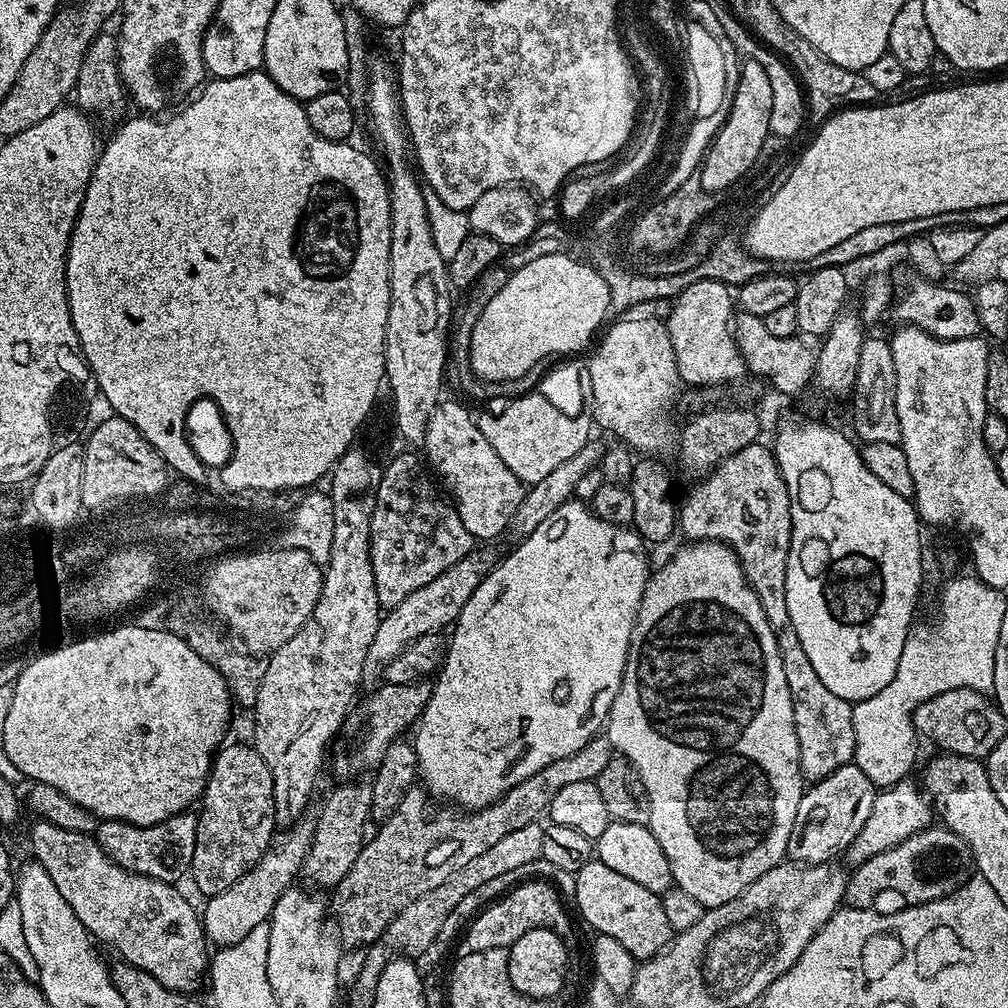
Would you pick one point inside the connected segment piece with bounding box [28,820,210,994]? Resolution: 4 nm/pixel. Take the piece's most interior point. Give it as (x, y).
(149, 923)

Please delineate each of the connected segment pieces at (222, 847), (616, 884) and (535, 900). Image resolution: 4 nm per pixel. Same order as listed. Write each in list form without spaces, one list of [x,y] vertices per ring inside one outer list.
[[[225,743],[217,751],[212,771],[208,774],[208,785],[204,787],[204,795],[198,804],[198,842],[194,842],[194,858],[190,869],[190,880],[196,883],[196,888],[204,898],[222,894],[242,874],[251,870],[265,852],[268,851],[277,831],[276,811],[274,810],[274,782],[270,778],[270,766],[262,762],[262,754],[253,748],[251,743]]]
[[[595,858],[575,873],[574,907],[580,911],[581,918],[593,928],[593,933],[614,938],[614,942],[622,945],[636,962],[651,960],[668,947],[674,933],[670,922],[666,922],[666,910],[662,910],[661,897],[638,886],[638,882],[610,870],[610,866]]]
[[[530,880],[504,893],[499,900],[493,900],[488,907],[476,913],[467,925],[466,931],[459,937],[459,955],[478,954],[478,950],[494,950],[495,948],[512,947],[522,934],[530,934],[530,930],[550,930],[559,936],[568,936],[568,928],[574,924],[573,917],[559,892],[551,883],[543,880]]]

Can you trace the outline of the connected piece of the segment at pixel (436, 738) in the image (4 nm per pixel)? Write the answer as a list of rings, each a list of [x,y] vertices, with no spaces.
[[[575,498],[558,506],[558,510],[544,519],[534,534],[523,537],[517,544],[520,545],[505,560],[503,557],[496,564],[462,606],[460,616],[451,629],[452,640],[450,636],[446,644],[444,662],[432,684],[432,693],[414,728],[418,776],[429,797],[440,802],[451,802],[464,810],[484,808],[494,803],[502,794],[518,786],[518,782],[526,782],[530,774],[538,774],[538,770],[550,766],[550,762],[558,762],[558,758],[566,758],[566,754],[574,754],[597,739],[599,732],[596,731],[605,727],[608,712],[622,686],[634,622],[650,575],[646,541],[631,527],[598,518],[587,503]]]

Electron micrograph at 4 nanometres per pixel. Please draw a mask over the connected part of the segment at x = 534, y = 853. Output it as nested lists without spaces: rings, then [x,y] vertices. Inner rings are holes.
[[[539,823],[530,826],[522,826],[522,830],[513,830],[512,833],[506,834],[506,838],[500,839],[495,846],[490,846],[490,850],[485,850],[478,854],[478,858],[462,870],[454,870],[442,886],[434,886],[434,890],[422,894],[422,898],[414,898],[410,906],[403,908],[395,918],[388,923],[386,931],[380,935],[380,939],[371,945],[363,953],[364,965],[360,968],[360,973],[356,976],[356,992],[364,999],[364,1002],[371,1001],[374,990],[378,986],[378,978],[386,965],[396,957],[418,958],[438,938],[438,930],[442,930],[442,922],[466,898],[466,894],[471,894],[478,890],[485,882],[490,882],[490,878],[499,878],[501,874],[510,874],[510,870],[518,870],[518,866],[526,866],[526,862],[534,862],[542,857],[542,838],[544,837],[543,827]]]

